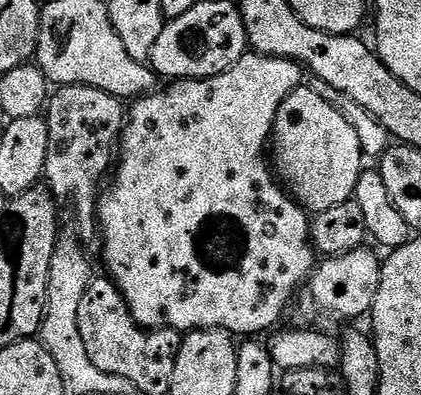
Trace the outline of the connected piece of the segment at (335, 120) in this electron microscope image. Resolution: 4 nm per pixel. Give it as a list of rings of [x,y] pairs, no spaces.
[[[307,87],[292,90],[291,95],[282,103],[282,107],[278,107],[278,115],[270,138],[270,149],[271,152],[276,152],[274,165],[278,173],[280,168],[279,176],[283,184],[290,190],[291,196],[305,209],[319,211],[338,207],[342,203],[353,200],[356,184],[366,165],[364,153],[360,150],[360,133],[322,94],[315,93]]]

